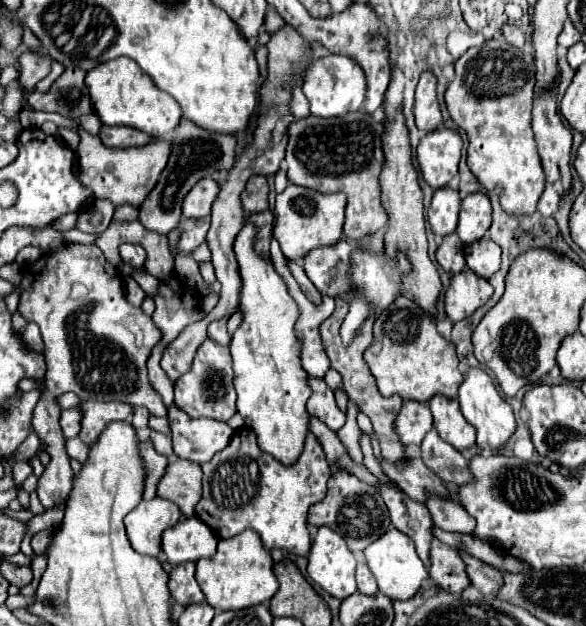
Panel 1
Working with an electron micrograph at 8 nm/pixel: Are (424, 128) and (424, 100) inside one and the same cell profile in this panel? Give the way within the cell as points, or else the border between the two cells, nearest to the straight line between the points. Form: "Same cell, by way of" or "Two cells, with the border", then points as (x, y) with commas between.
Same cell, by way of (423, 114)

